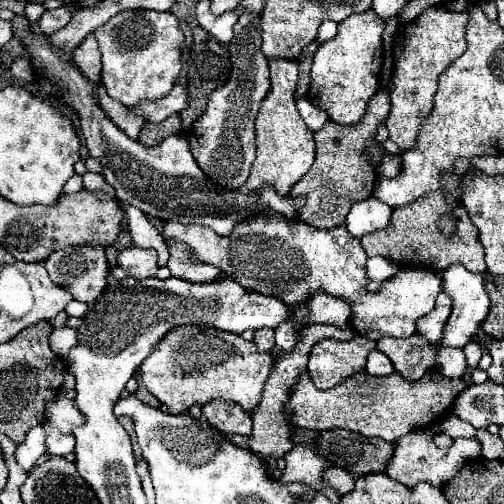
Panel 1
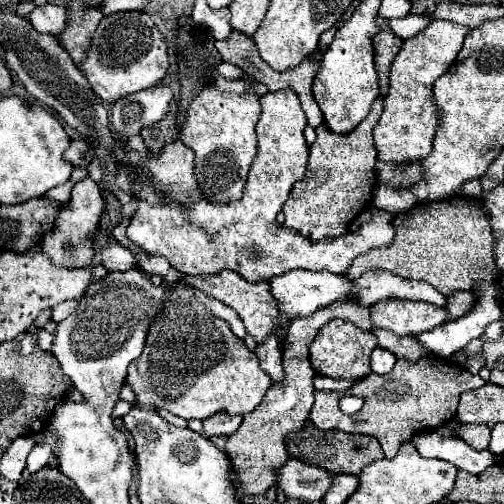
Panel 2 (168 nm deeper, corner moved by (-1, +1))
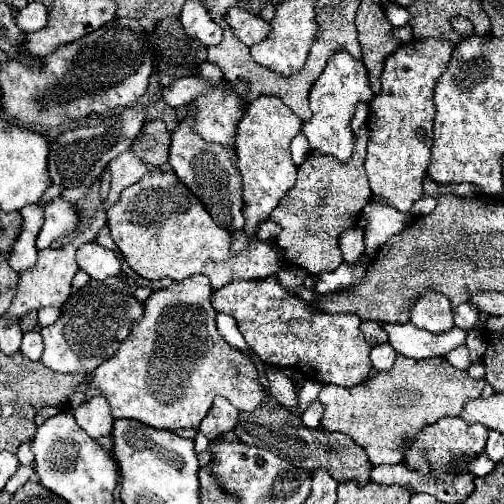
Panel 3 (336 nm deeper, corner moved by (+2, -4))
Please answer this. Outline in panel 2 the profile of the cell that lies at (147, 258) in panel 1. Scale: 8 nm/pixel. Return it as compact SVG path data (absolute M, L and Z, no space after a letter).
M111 242L107 246L101 246L101 264L109 270L109 272L127 272L131 268L135 268L135 256L123 248L121 244L117 242Z

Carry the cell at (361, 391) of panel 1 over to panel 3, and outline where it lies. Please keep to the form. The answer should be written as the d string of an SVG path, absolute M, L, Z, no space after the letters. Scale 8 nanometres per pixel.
M398 353L392 371L378 373L364 385L356 385L356 387L324 385L322 391L318 393L318 401L324 407L324 417L320 421L320 427L324 431L340 431L350 435L360 447L364 447L372 465L396 465L404 461L404 455L410 449L412 441L416 439L418 431L422 431L426 425L436 423L442 417L458 417L464 407L464 401L468 397L480 397L482 387L484 387L484 379L480 381L472 379L468 371L454 369L444 357L416 361Z

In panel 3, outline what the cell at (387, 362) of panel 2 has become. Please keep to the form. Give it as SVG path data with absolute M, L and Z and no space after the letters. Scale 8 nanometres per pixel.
M390 343L376 345L370 353L370 359L372 359L372 365L376 371L390 371L394 365L394 357L396 357L396 351L392 349Z

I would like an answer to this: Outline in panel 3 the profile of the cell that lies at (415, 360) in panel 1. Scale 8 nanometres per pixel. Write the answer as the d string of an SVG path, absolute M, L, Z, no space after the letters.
M364 321L362 327L360 327L360 331L364 333L366 341L368 341L372 347L382 345L382 343L388 343L388 333L386 333L386 331L382 329L382 325L376 323L376 321Z

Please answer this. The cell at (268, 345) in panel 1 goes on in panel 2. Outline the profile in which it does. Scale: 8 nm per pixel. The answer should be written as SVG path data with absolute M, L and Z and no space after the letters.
M269 336L265 342L261 342L259 346L257 346L257 350L255 350L255 354L259 356L259 360L261 360L261 368L263 368L263 372L275 382L275 384L279 384L281 380L283 380L283 376L285 376L285 372L283 372L283 366L281 366L281 344L279 344L279 340L275 338L275 336Z

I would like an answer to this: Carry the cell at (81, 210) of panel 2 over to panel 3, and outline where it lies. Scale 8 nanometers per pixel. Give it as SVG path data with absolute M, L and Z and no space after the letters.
M62 195L56 197L50 205L46 205L46 221L38 233L36 247L40 249L40 243L52 243L56 241L56 235L66 235L78 229L82 223L80 211L74 207L74 203L66 201Z

